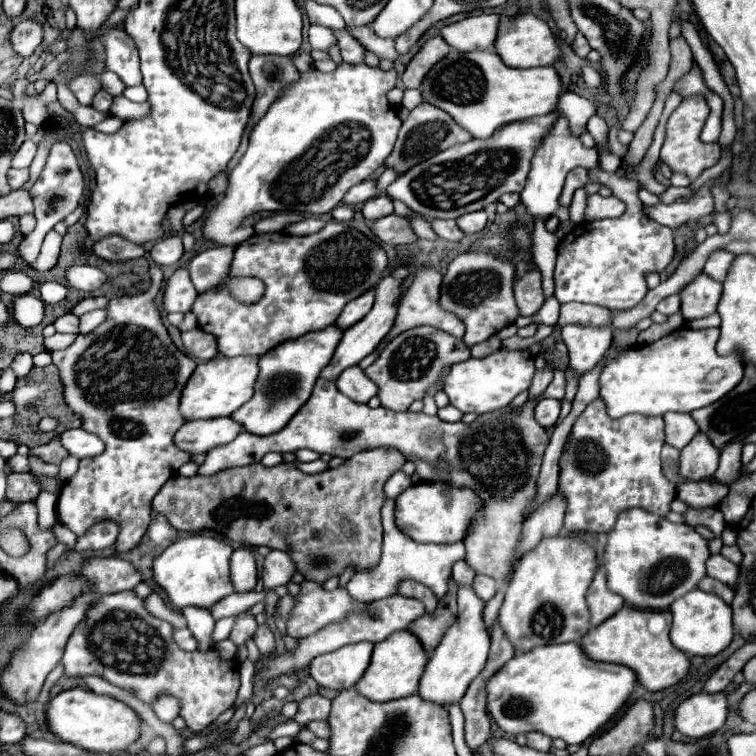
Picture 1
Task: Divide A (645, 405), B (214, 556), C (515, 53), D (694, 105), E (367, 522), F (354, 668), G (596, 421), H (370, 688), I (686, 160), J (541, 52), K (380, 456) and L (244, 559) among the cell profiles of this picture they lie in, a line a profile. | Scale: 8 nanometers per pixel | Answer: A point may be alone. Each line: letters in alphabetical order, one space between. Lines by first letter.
A
B
C J
D I
E K
F
G
H
L

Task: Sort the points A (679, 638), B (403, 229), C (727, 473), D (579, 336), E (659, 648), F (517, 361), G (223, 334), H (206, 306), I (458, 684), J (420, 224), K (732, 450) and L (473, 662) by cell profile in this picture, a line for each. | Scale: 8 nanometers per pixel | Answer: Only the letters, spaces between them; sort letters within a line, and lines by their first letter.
A
B
C K
D
E
F
G H
I L
J

